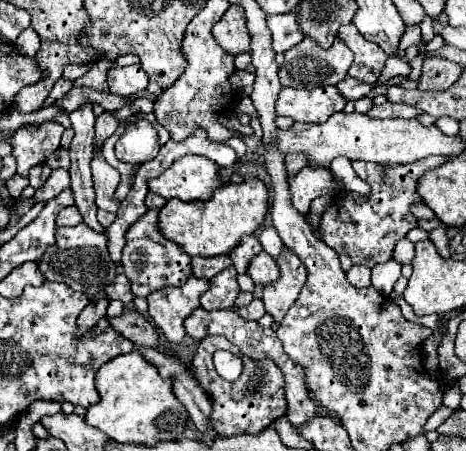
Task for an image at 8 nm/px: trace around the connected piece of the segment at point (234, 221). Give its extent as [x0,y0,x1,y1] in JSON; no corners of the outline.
[158,179,268,257]

